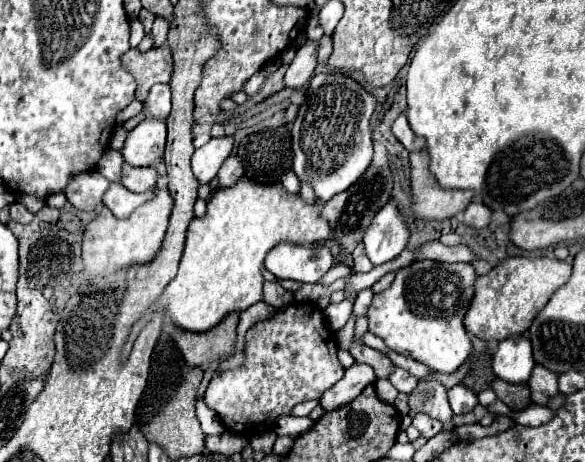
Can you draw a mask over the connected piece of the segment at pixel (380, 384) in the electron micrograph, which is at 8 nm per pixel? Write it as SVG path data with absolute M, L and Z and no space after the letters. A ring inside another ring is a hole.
M376 380L376 392L378 392L378 398L384 400L386 404L394 404L398 396L398 390L388 380Z

